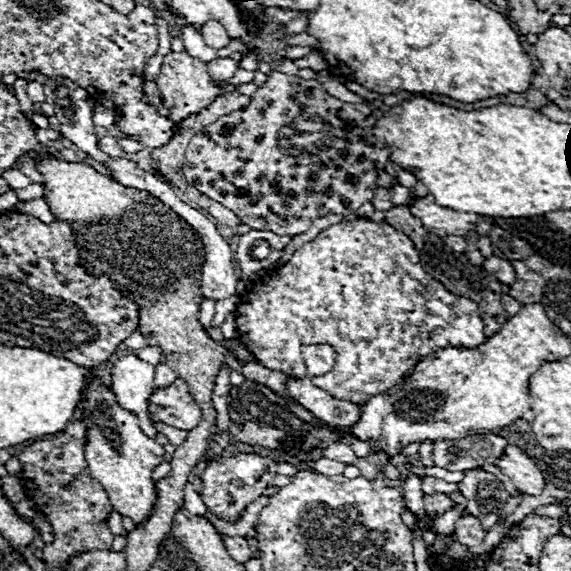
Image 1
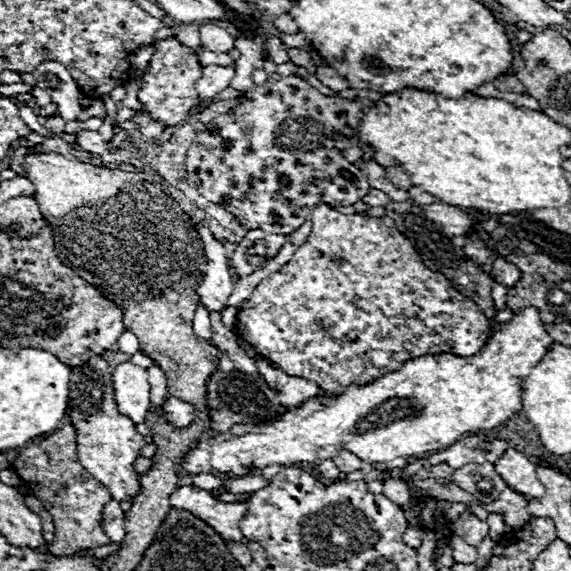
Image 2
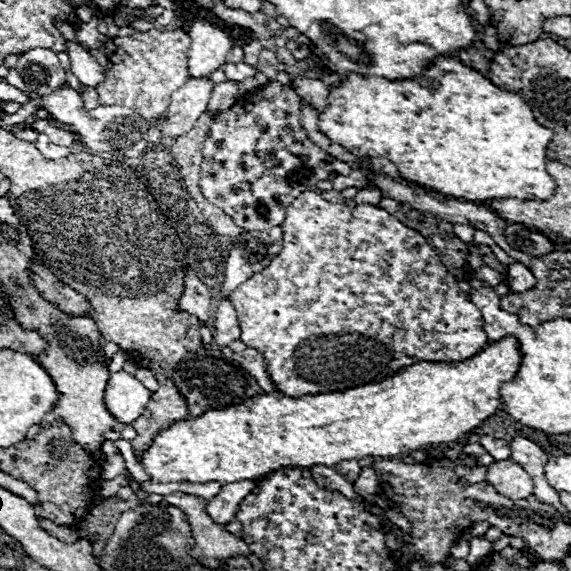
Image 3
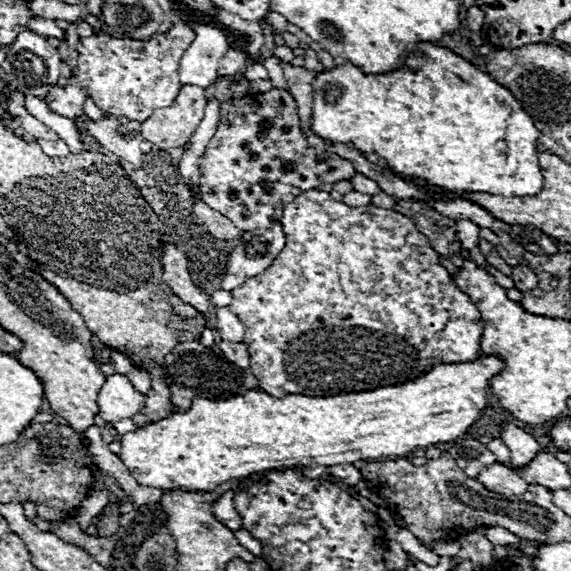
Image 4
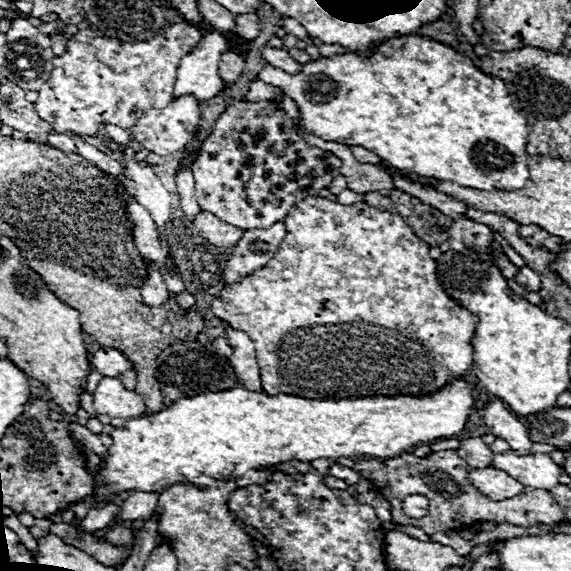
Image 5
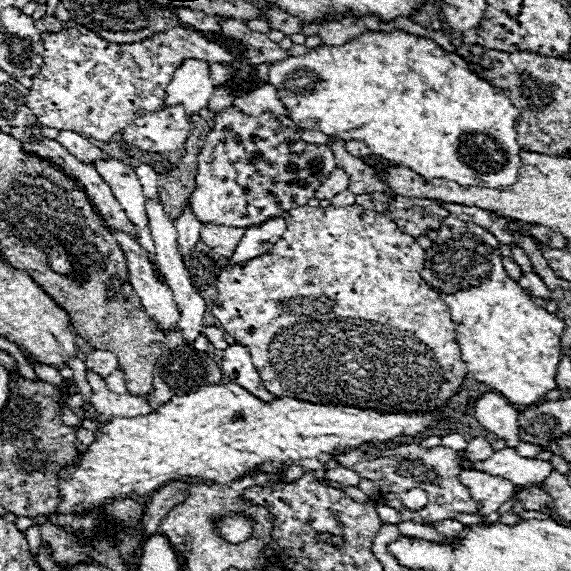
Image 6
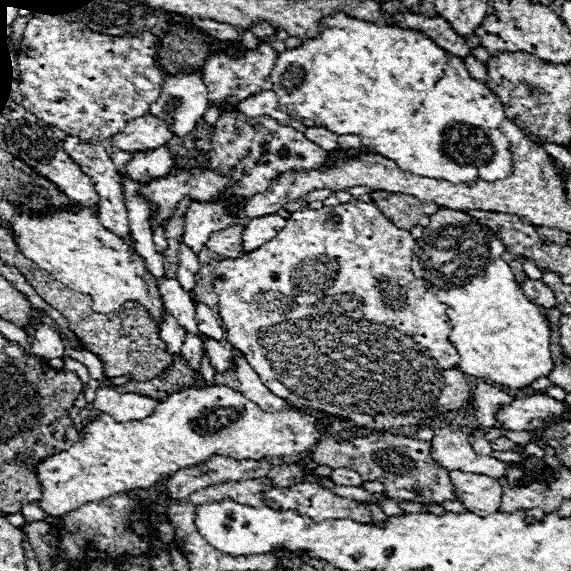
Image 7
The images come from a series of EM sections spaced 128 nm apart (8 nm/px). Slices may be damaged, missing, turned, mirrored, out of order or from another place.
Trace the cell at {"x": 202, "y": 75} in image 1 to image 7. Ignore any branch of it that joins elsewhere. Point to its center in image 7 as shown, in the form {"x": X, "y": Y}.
{"x": 89, "y": 84}

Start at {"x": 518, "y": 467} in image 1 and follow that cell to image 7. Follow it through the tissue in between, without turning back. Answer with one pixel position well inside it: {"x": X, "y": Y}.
{"x": 481, "y": 495}

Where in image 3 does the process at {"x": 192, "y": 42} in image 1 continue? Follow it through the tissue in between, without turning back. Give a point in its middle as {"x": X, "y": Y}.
{"x": 238, "y": 72}

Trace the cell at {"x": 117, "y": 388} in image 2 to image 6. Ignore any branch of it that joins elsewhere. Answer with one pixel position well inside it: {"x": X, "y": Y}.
{"x": 106, "y": 403}

